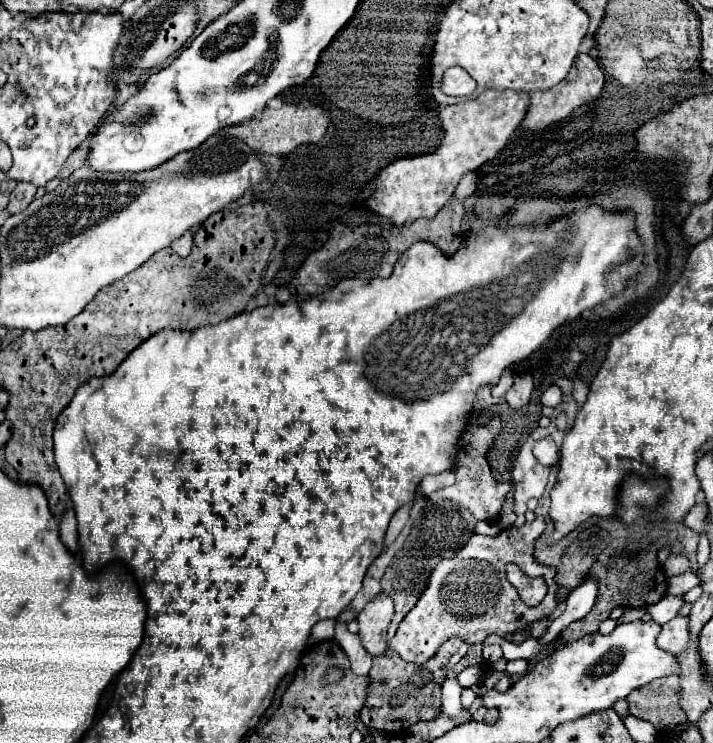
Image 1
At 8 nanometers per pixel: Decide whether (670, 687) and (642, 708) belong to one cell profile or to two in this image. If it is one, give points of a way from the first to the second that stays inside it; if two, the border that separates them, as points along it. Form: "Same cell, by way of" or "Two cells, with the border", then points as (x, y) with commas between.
Same cell, by way of (656, 699)

